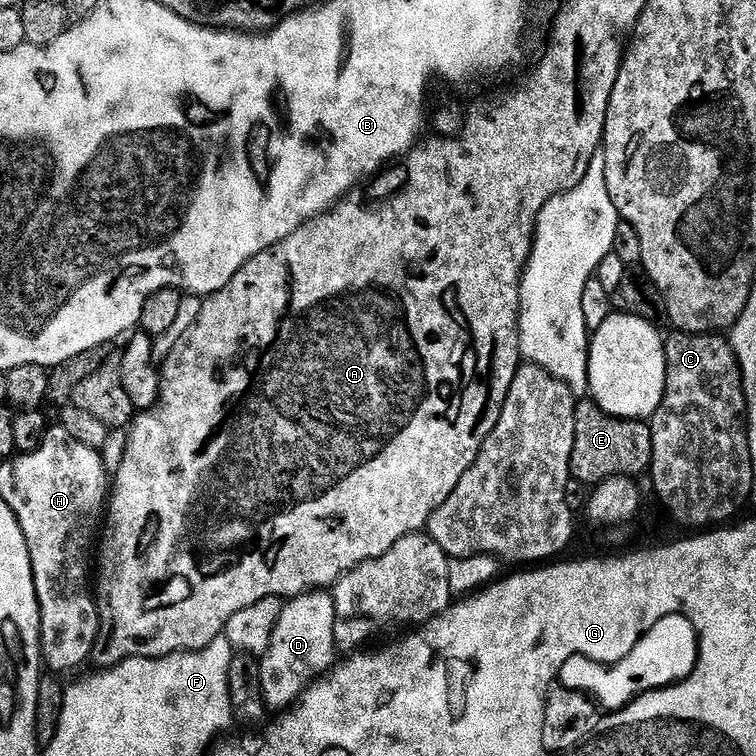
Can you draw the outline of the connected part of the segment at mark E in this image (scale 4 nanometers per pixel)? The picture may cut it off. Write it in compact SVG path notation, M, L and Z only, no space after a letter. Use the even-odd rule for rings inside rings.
M584 398L576 406L576 437L572 451L572 476L595 486L613 474L642 473L652 463L649 425L643 420L622 420L606 414L595 400ZM585 399L585 400L584 400Z

